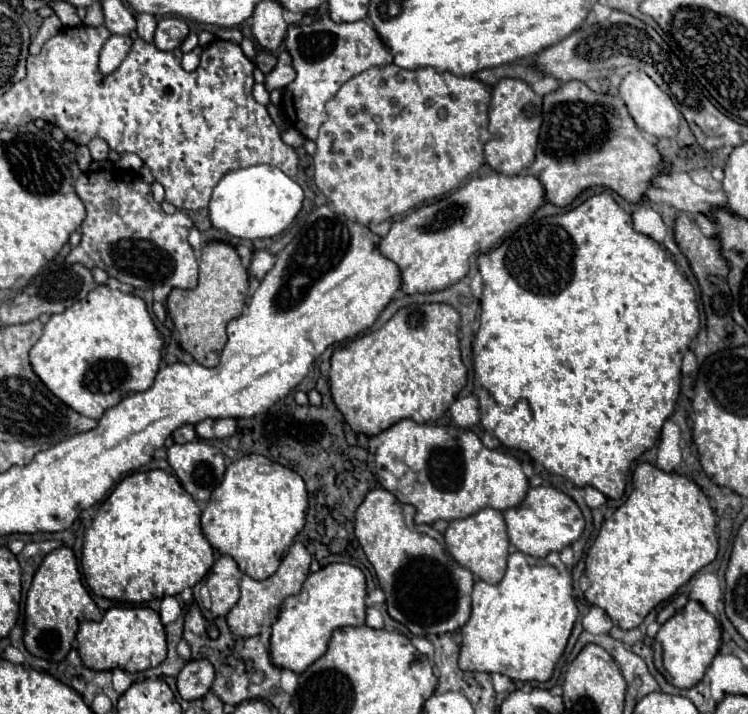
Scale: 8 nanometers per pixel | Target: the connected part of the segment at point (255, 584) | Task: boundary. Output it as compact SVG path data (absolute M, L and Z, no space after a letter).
M294 542L290 546L288 554L284 556L280 568L276 570L276 574L272 574L266 580L254 580L250 576L244 576L240 580L240 592L242 592L240 594L240 600L238 600L238 604L226 616L230 630L236 636L250 638L250 636L258 636L264 626L272 626L272 622L276 620L276 616L280 612L280 606L282 606L284 598L300 592L302 582L306 580L306 576L310 572L310 562L312 562L312 556L306 550L306 546L302 542Z

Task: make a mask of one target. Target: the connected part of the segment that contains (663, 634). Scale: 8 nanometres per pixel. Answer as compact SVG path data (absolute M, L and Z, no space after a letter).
M688 600L680 612L676 612L666 624L660 626L660 632L654 638L654 664L670 684L678 688L692 688L702 680L706 668L716 656L720 636L722 630L716 618L700 602Z

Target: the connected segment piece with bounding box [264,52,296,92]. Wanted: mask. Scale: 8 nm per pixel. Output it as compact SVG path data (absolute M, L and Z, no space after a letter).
M282 52L278 56L278 64L272 72L268 72L264 76L264 86L270 90L276 90L276 88L284 88L288 86L292 80L294 80L294 68L292 68L292 60L290 60L290 54L288 52Z

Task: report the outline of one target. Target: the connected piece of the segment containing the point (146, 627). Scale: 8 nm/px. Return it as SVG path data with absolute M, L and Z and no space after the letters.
M114 606L100 622L82 622L76 640L84 666L92 670L122 668L126 672L140 672L158 666L166 658L164 626L158 612L150 606Z

